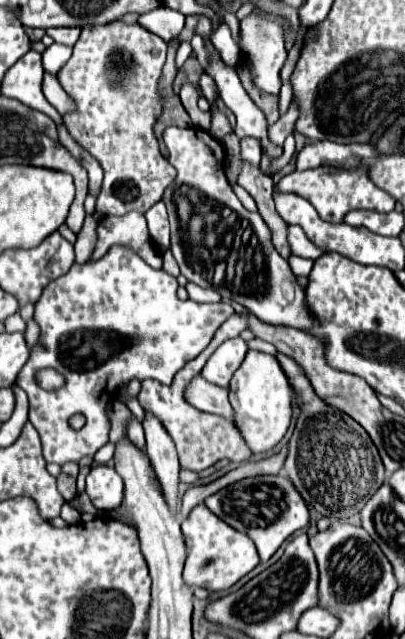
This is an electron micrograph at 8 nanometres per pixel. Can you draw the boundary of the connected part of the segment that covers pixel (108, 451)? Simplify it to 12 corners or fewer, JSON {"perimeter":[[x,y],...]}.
{"perimeter":[[108,442],[94,455],[96,463],[113,458],[115,444]]}

